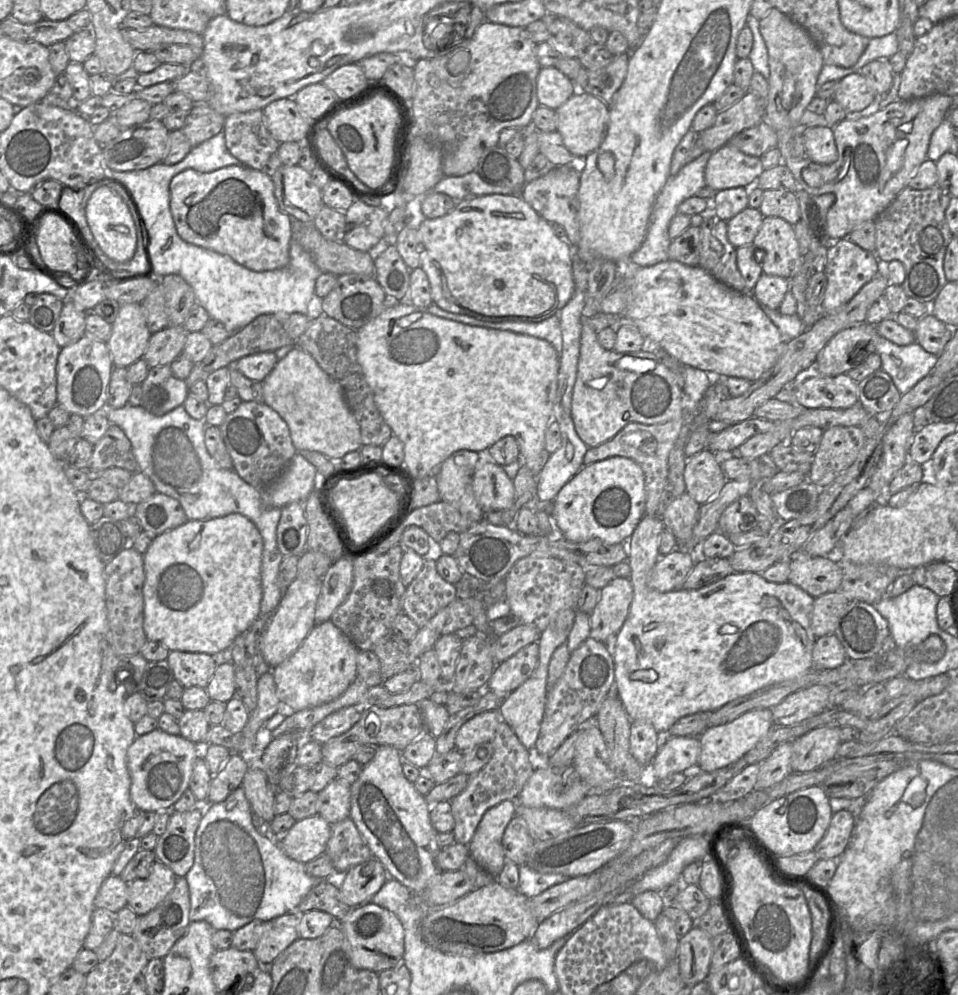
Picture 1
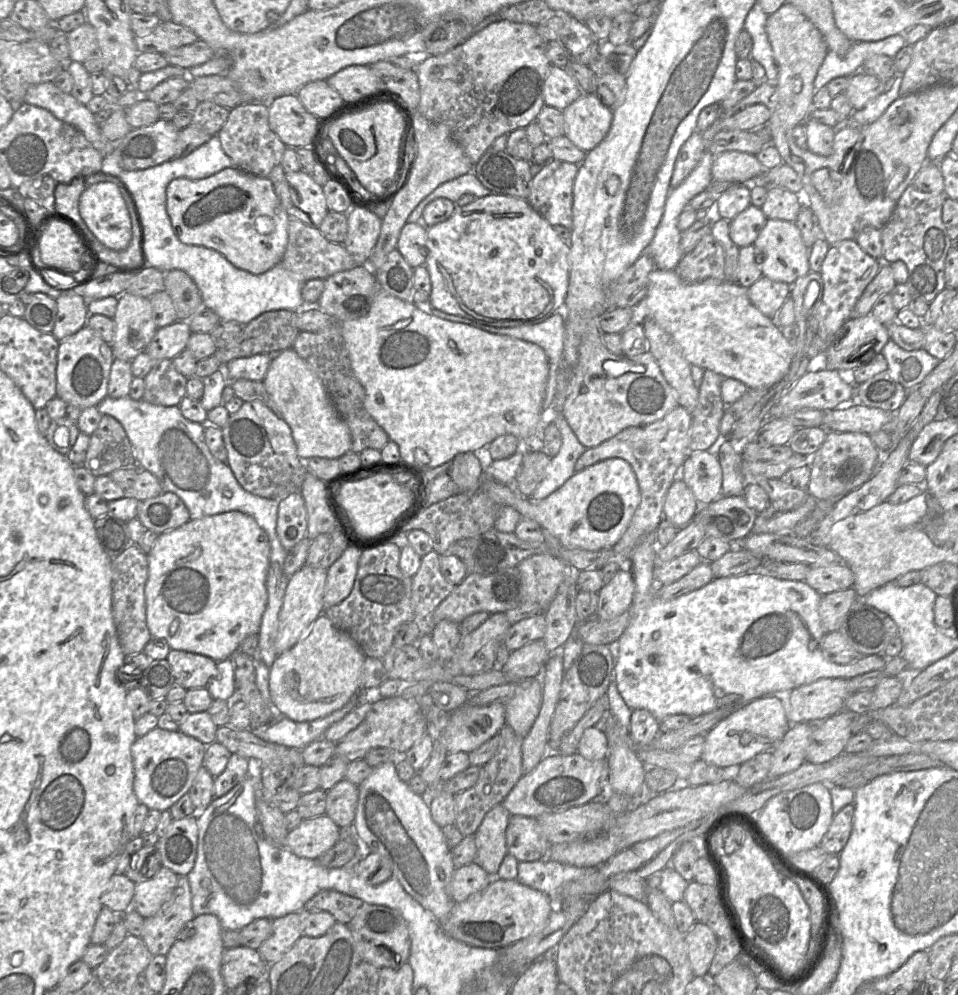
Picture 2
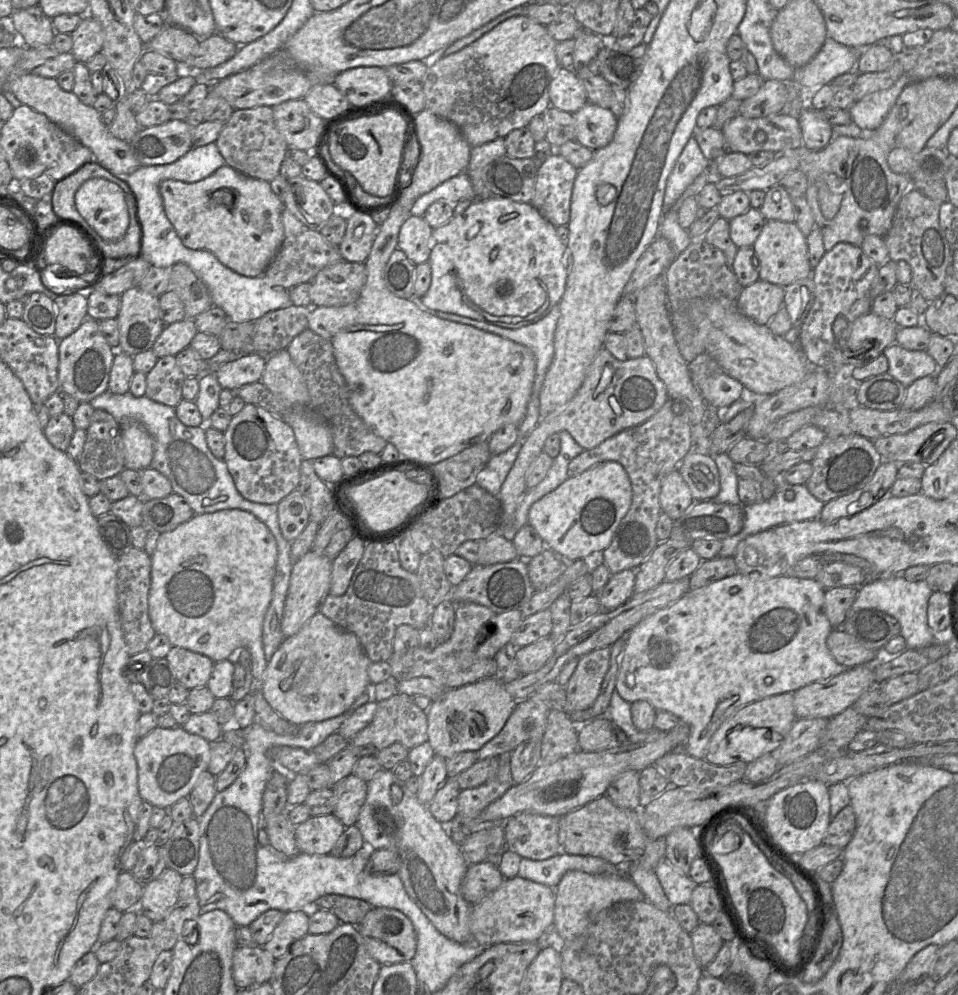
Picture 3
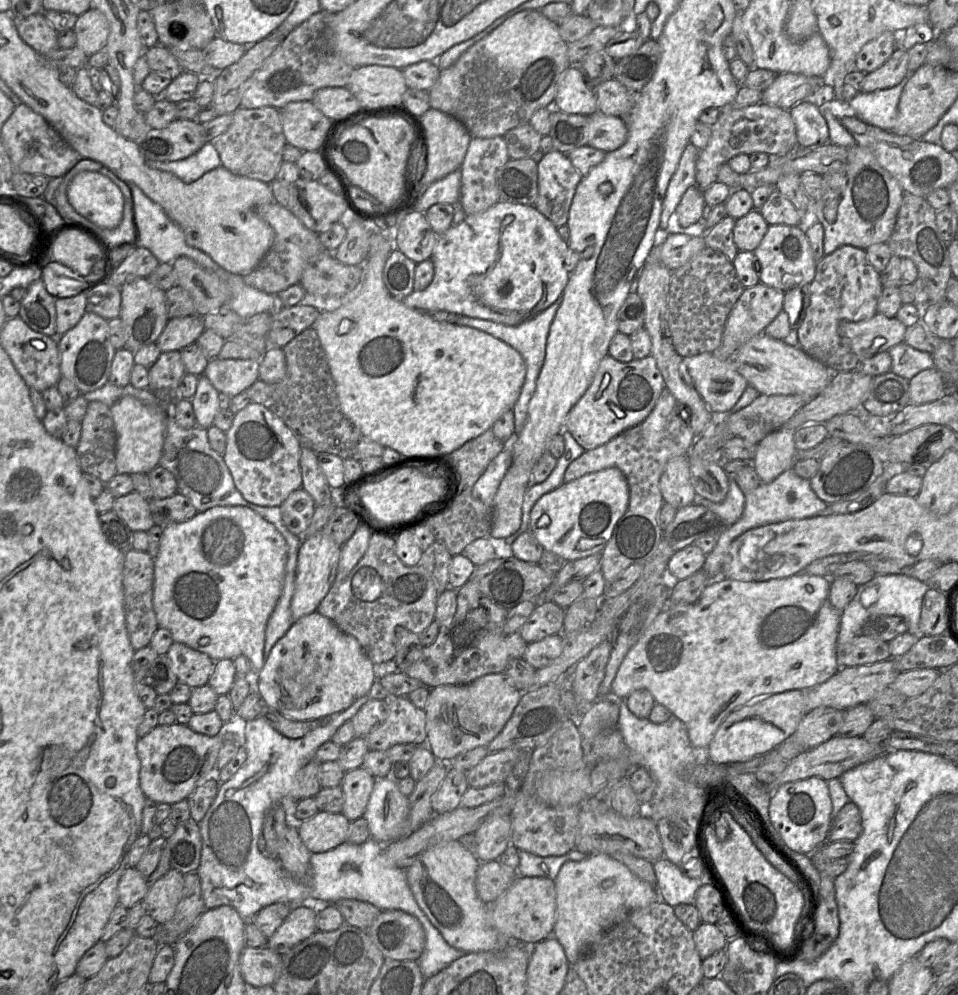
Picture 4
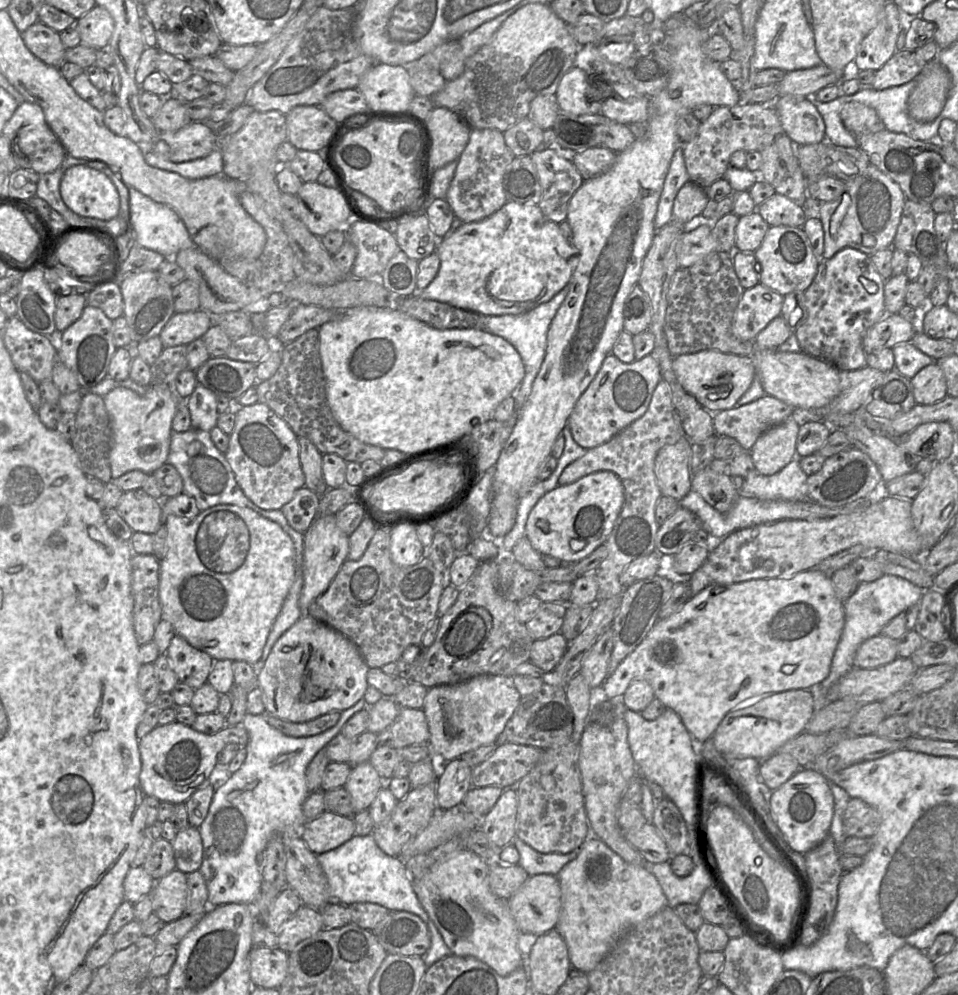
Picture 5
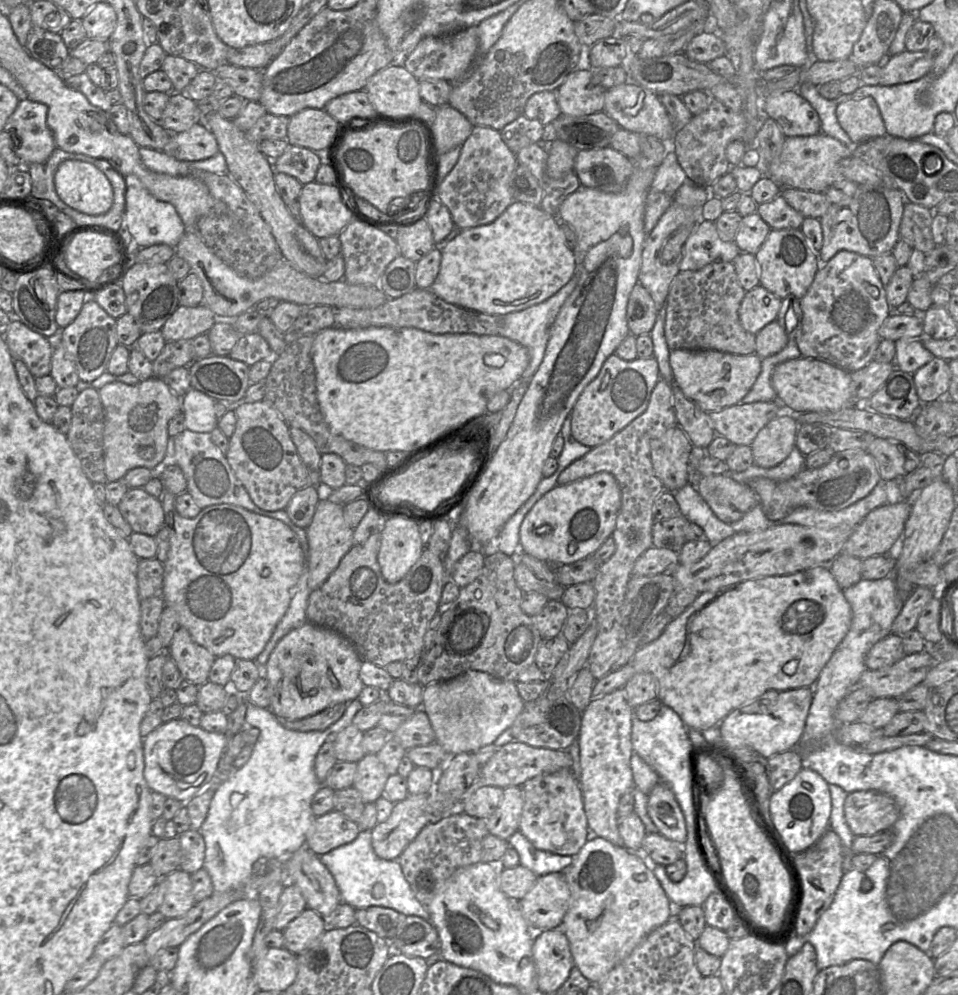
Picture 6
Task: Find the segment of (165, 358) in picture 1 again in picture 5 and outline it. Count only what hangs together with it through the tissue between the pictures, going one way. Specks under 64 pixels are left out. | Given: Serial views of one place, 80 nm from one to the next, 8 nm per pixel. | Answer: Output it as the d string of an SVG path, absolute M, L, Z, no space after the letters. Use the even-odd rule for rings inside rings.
M201 308L175 313L164 326L159 337L164 348L188 345L201 338L213 323L214 317Z

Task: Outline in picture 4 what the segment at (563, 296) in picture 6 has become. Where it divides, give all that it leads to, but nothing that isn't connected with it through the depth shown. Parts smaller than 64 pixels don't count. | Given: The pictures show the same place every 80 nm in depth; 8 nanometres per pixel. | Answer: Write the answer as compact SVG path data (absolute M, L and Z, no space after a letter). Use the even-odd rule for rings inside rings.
M560 295L557 298L557 300L553 304L551 304L548 308L541 311L533 318L526 320L518 325L506 325L506 324L492 321L492 320L474 318L469 316L460 316L456 321L456 324L458 325L473 327L491 334L492 336L512 346L523 357L526 364L526 368L527 368L525 380L521 388L520 395L513 406L516 435L520 433L527 419L529 402L535 392L537 378L543 366L545 355L546 355L546 343L547 343L547 337L548 337L550 325L555 317L555 314L558 308L562 303L562 300L563 300L563 296Z

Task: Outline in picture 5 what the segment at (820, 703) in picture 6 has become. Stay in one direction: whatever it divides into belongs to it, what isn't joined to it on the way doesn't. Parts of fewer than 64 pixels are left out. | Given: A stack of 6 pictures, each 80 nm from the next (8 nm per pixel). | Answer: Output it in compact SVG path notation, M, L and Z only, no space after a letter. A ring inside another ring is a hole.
M884 574L879 579L872 582L861 582L855 593L844 602L845 624L839 643L834 652L831 668L828 677L822 683L822 686L816 691L818 696L822 695L822 691L826 687L830 687L841 677L846 675L854 668L853 661L859 646L867 639L881 634L882 629L894 617L902 611L920 602L924 590L906 579L901 577Z

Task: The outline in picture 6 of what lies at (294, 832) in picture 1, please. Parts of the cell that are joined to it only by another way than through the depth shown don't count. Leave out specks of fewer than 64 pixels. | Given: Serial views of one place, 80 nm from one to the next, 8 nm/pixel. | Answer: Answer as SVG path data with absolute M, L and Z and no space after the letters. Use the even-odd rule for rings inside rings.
M332 810L315 817L305 846L316 855L321 856L352 842L359 833L360 827L357 823L340 812Z

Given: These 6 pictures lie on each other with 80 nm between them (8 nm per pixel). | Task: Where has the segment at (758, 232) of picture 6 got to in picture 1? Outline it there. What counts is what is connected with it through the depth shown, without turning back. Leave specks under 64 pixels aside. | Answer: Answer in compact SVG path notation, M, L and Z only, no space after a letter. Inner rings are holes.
M746 207L727 221L729 242L735 248L753 243L762 225L763 218L759 209Z

